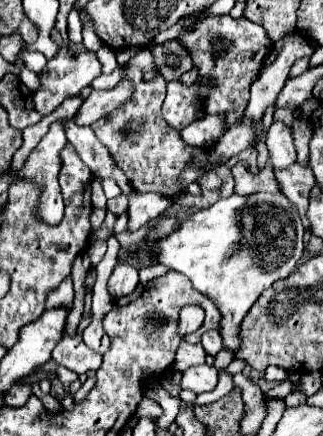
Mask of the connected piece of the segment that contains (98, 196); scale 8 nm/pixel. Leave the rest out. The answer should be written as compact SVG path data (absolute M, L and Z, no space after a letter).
M98 179L92 181L92 205L106 209L106 197L104 197L104 191L102 191Z

